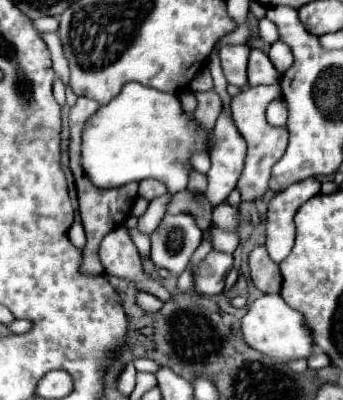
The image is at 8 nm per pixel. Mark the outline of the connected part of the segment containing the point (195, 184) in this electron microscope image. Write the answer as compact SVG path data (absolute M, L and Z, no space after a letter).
M192 171L192 175L190 175L190 183L188 183L188 189L194 191L194 193L204 193L204 191L206 191L206 175Z

